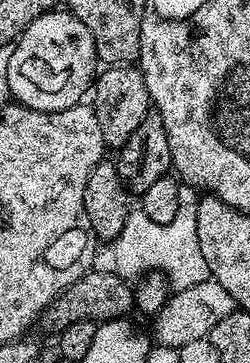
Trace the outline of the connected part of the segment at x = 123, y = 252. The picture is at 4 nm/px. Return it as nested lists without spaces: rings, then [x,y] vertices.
[[[185,197],[179,200],[177,217],[165,225],[159,225],[142,209],[132,210],[130,217],[126,219],[125,229],[112,242],[111,247],[114,270],[126,279],[133,279],[133,276],[149,271],[159,271],[167,277],[166,282],[179,291],[210,278],[208,262],[201,252],[197,236],[197,202],[188,202]]]

